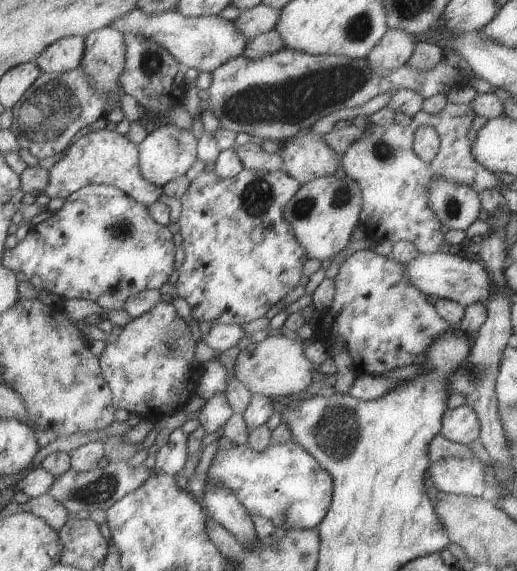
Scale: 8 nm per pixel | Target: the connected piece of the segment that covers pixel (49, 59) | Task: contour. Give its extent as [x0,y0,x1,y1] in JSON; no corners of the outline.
[35,36,84,73]

